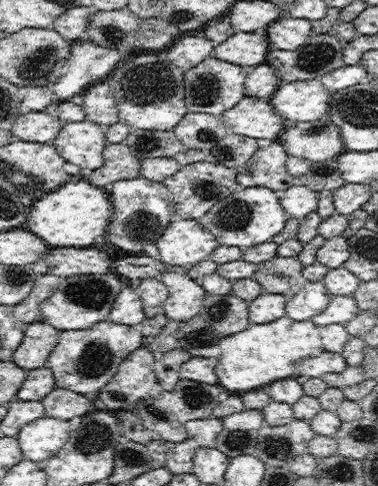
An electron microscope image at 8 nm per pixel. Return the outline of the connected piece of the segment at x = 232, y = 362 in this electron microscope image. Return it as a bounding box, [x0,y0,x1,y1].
[215,315,325,394]

